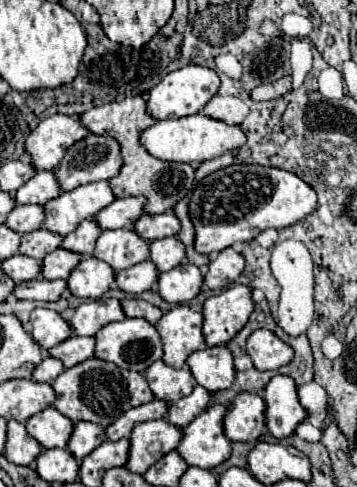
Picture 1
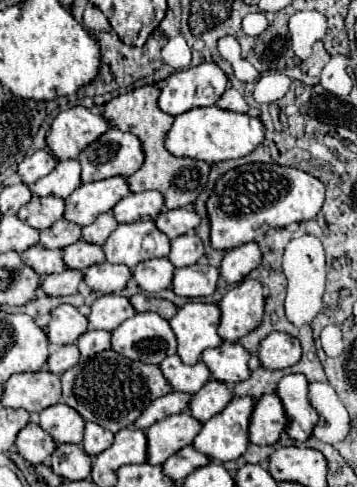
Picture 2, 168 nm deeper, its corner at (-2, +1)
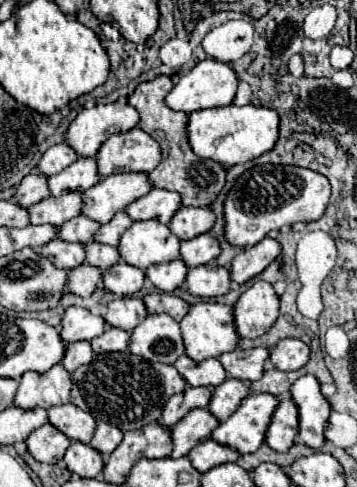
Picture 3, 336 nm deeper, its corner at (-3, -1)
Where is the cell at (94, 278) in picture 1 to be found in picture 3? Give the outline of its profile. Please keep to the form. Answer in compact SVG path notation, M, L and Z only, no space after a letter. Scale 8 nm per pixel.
M119 261L117 265L113 265L111 269L107 269L103 273L103 283L105 289L119 295L119 297L127 297L127 295L135 295L141 291L143 283L145 283L145 271Z

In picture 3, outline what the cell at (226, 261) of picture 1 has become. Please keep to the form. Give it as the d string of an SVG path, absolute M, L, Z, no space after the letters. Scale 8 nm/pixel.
M265 237L261 243L247 247L231 263L231 279L243 285L245 281L259 275L269 263L281 255L281 243L273 237Z

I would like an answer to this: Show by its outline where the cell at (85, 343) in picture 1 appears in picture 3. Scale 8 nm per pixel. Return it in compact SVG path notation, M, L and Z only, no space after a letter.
M109 327L109 331L105 331L105 335L97 337L91 341L93 351L95 353L109 353L109 351L127 351L131 333L117 329L117 327Z

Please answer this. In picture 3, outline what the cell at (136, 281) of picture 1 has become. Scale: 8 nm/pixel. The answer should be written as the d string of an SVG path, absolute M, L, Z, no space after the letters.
M175 259L171 263L161 263L161 265L153 265L145 271L147 279L163 293L173 293L175 289L179 289L185 283L189 267L181 261Z

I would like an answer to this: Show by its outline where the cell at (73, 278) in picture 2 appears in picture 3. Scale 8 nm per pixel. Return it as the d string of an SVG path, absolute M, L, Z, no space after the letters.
M81 265L69 271L69 291L79 295L79 297L89 297L95 289L97 283L101 281L103 271L99 267L93 265Z

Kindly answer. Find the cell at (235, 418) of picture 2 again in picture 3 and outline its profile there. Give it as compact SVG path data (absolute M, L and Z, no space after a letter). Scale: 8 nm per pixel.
M249 393L239 409L213 431L213 439L221 445L237 449L241 455L257 451L265 441L265 431L271 423L279 401L271 393Z

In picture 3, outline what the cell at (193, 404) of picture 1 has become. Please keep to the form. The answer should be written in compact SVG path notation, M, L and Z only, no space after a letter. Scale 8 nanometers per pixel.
M227 377L225 383L217 385L215 391L213 391L213 397L211 397L211 403L209 403L209 411L219 419L219 421L225 421L229 419L235 409L239 407L239 403L251 393L249 389L249 383L241 381L241 379L233 379L233 377Z

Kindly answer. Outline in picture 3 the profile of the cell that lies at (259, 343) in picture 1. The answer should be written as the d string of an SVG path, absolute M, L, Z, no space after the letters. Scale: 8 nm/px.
M281 339L269 359L279 371L297 371L309 361L309 347L301 339Z

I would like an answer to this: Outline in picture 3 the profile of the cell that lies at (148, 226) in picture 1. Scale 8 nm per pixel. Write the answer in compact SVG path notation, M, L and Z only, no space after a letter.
M181 207L169 223L169 229L181 239L193 239L211 231L215 225L215 213L211 207Z

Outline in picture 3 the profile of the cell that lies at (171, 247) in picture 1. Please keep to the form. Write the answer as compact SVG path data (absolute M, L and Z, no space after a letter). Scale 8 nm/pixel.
M211 233L199 235L197 239L181 241L181 259L187 263L187 267L205 265L205 263L217 259L219 253L221 253L219 241Z

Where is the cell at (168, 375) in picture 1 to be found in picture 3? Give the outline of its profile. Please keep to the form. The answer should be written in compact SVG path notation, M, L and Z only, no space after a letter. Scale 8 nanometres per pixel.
M183 355L181 359L177 359L175 367L185 377L185 381L193 387L199 387L199 385L205 385L205 387L213 385L215 387L215 385L223 383L227 377L219 359L205 359L201 363L195 363L193 359Z

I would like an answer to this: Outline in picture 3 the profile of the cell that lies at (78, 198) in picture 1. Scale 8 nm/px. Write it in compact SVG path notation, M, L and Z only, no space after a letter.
M147 173L109 175L83 193L83 215L109 223L117 211L123 211L135 199L153 189Z

